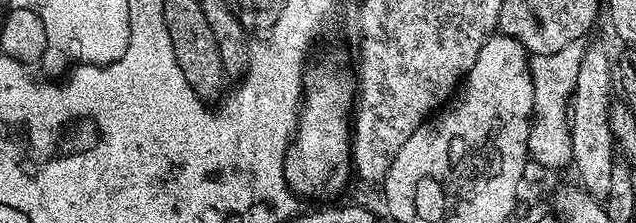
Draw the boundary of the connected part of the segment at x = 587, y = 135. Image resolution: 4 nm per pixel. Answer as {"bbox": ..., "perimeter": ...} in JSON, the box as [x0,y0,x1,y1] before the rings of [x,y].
{"bbox":[567,44,615,199],"perimeter":[[[590,44],[579,66],[578,82],[575,83],[571,100],[571,116],[567,124],[573,152],[572,168],[577,169],[576,180],[585,192],[598,199],[608,195],[611,171],[615,164],[615,142],[609,126],[609,111],[615,101],[613,85],[615,89],[615,77],[609,74],[609,57],[604,47]]]}

